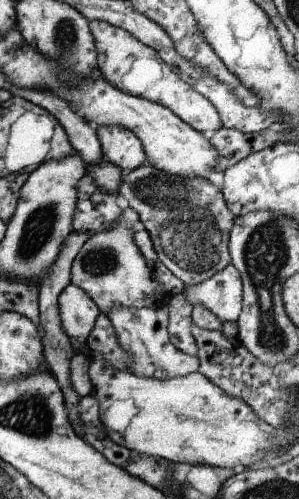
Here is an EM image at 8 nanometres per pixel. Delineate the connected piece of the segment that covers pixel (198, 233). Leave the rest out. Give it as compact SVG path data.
M144 162L138 169L125 172L118 194L122 194L129 206L139 214L139 226L149 231L158 258L182 280L186 288L207 281L230 265L228 234L233 229L234 216L223 197L223 191L208 179L174 176Z

